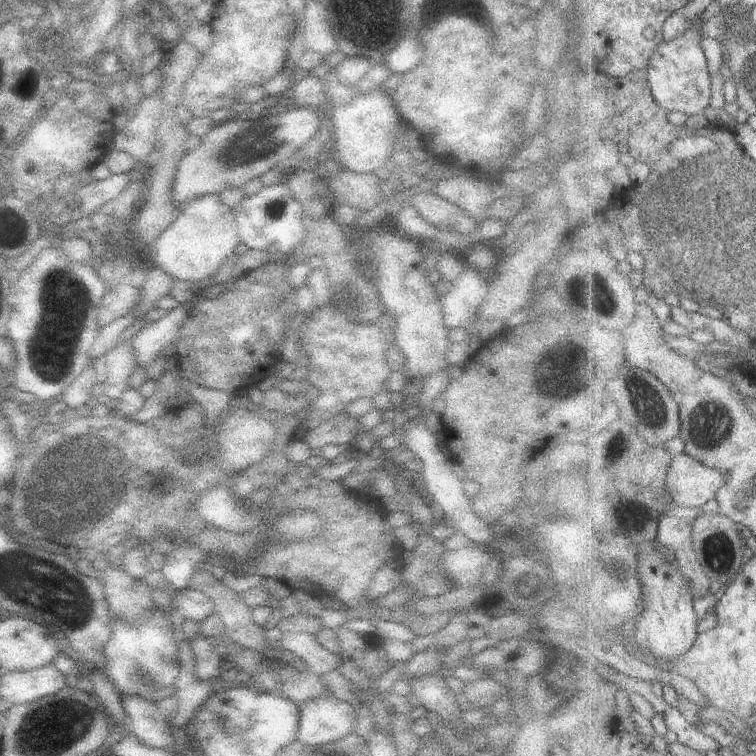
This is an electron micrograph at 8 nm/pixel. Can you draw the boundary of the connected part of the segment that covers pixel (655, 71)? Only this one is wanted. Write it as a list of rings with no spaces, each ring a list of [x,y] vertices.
[[[700,19],[693,23],[693,27],[673,41],[664,41],[656,49],[649,64],[649,81],[656,102],[669,111],[684,111],[690,116],[704,114],[711,110],[712,102],[712,72],[708,68],[706,52],[700,41],[706,38],[703,34],[703,24]]]

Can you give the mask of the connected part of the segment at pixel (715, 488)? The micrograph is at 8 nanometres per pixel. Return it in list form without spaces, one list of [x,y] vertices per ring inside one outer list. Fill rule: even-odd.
[[[686,452],[675,458],[668,476],[668,490],[672,490],[672,498],[678,504],[702,509],[726,486],[727,476],[721,470],[708,468]]]

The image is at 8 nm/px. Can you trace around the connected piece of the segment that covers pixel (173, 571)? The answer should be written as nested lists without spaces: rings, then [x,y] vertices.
[[[178,544],[176,550],[166,556],[168,564],[166,564],[164,574],[170,580],[169,586],[177,591],[184,591],[190,584],[192,574],[196,572],[198,564],[204,563],[210,558],[208,554],[198,550],[197,546]]]

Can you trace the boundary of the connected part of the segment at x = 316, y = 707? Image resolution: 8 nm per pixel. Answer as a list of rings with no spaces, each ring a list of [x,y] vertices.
[[[332,696],[314,698],[300,706],[297,740],[306,746],[336,742],[356,730],[358,712],[352,704]]]

